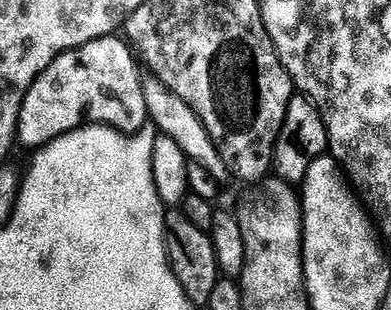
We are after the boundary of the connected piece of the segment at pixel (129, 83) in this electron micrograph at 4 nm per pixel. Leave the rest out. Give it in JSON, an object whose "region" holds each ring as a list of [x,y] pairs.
{"region":[[[117,35],[105,36],[79,48],[68,50],[57,56],[52,66],[48,66],[48,70],[38,75],[36,82],[32,82],[20,110],[17,143],[21,147],[23,144],[31,150],[44,148],[56,138],[74,132],[85,124],[104,124],[108,128],[115,128],[116,131],[127,134],[141,132],[147,127],[146,103],[142,80],[140,75],[138,76],[136,56],[125,39],[122,39],[123,41],[118,39]]]}

